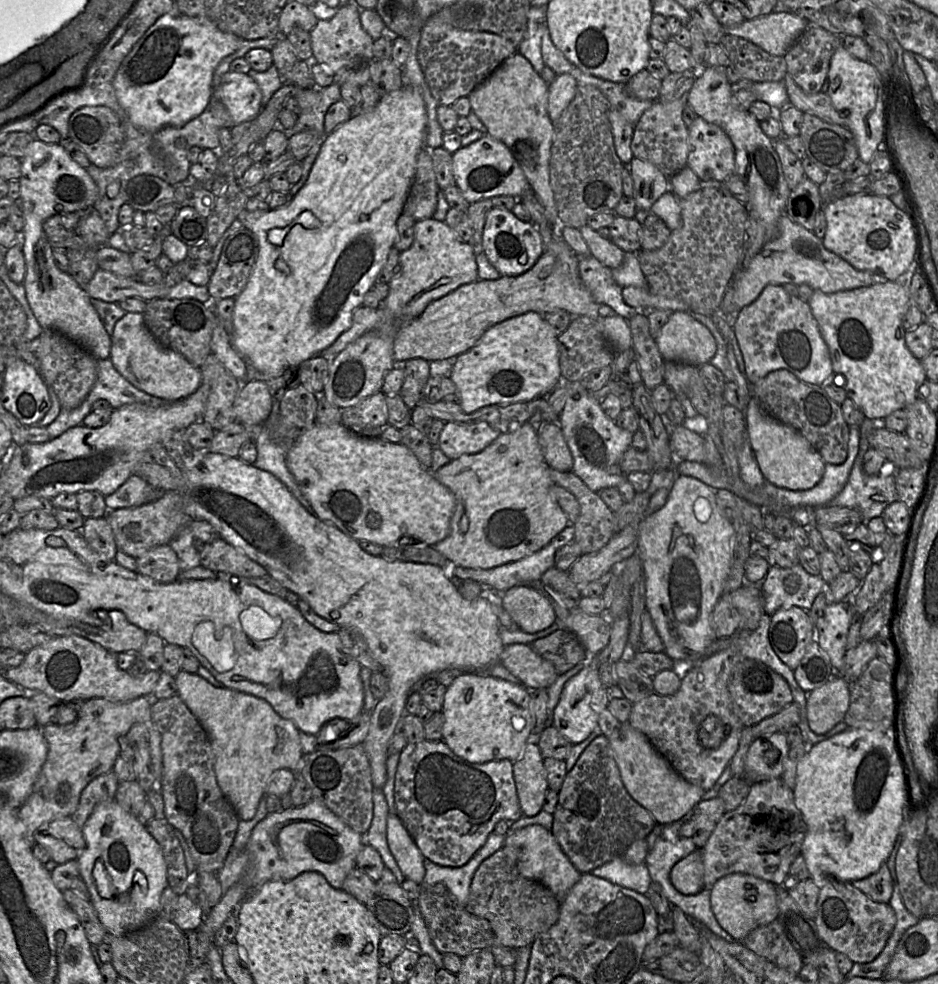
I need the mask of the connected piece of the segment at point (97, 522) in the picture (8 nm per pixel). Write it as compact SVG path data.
M106 517L86 518L81 533L90 548L104 561L115 561L117 546Z

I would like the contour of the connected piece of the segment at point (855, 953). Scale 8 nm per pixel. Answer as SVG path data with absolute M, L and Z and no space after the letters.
M835 880L820 888L814 922L820 937L829 948L846 955L854 963L867 963L874 960L884 949L895 927L896 915L890 904L875 902L850 882Z

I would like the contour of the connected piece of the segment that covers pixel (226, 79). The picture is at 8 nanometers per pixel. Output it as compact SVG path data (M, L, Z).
M229 71L224 74L219 85L214 88L214 97L221 101L236 125L254 120L262 110L261 90L246 73Z

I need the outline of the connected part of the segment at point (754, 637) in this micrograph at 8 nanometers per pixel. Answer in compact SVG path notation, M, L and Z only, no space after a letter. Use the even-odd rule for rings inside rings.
M765 613L762 615L762 617L759 621L759 625L755 630L742 631L740 634L738 634L738 636L736 638L733 638L731 640L730 639L716 639L713 642L713 644L710 646L710 648L708 650L708 655L706 655L705 657L711 656L716 652L726 649L730 644L736 644L738 646L738 651L741 654L741 656L743 657L743 659L752 659L755 661L762 662L766 666L771 668L773 671L780 674L787 681L787 683L791 689L792 696L794 698L794 703L796 703L800 709L800 721L798 722L797 725L801 731L801 734L803 736L805 743L810 743L812 745L815 745L815 744L817 744L821 741L824 741L826 739L829 739L830 737L832 737L840 732L843 732L844 730L849 728L849 726L846 723L839 722L827 733L821 734L821 735L814 733L810 729L808 720L807 720L807 695L808 695L808 693L806 693L797 683L797 681L794 677L794 671L792 669L790 669L785 663L783 663L780 660L780 658L776 655L774 650L772 649L770 642L769 642L769 637L768 637L769 624L770 624L770 616Z

